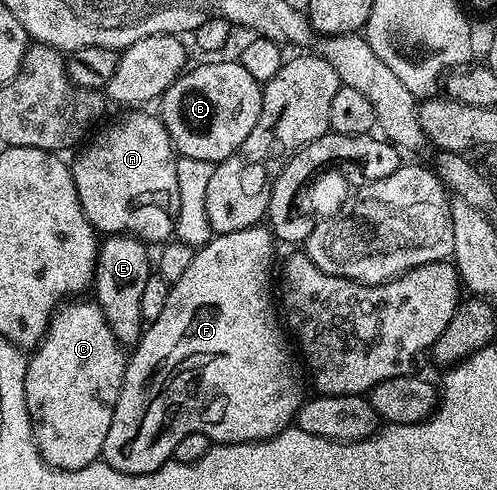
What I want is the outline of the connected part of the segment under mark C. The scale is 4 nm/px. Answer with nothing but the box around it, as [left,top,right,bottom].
[24,299,127,470]

